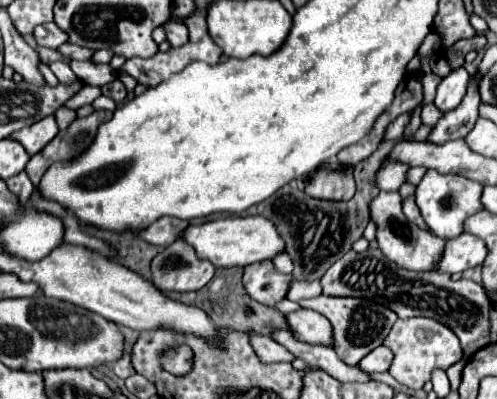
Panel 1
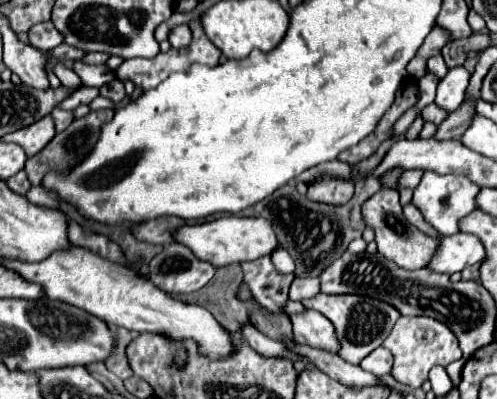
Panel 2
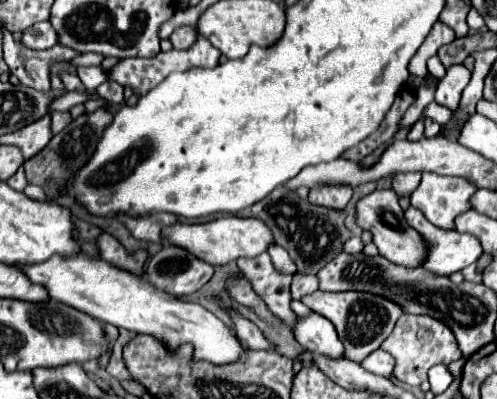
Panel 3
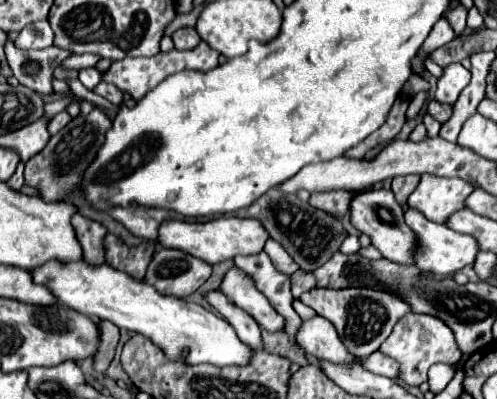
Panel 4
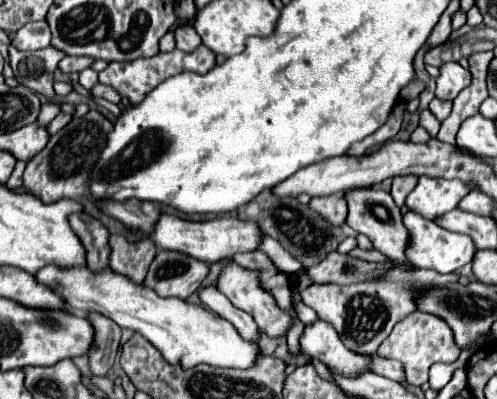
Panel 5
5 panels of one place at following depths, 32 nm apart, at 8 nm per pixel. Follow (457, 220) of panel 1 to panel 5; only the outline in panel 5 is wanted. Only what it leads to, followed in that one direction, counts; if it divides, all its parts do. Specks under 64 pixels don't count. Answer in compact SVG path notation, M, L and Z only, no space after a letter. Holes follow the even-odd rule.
M420 176L416 188L406 198L406 206L428 220L434 220L436 216L454 210L468 192L470 188L460 184L460 180L432 180Z

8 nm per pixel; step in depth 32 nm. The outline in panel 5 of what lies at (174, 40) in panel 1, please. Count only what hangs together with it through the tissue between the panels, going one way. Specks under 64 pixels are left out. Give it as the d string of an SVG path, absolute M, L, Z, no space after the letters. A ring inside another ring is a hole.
M192 26L176 28L174 36L176 36L176 48L182 50L182 52L194 52L202 44L200 36L196 34L196 30Z

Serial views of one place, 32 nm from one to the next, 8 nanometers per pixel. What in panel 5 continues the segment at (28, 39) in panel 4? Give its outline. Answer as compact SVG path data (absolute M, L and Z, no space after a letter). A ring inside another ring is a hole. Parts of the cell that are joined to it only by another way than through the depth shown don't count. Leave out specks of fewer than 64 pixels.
M40 20L40 22L30 22L30 24L22 26L14 34L12 46L16 50L38 50L38 48L50 46L50 28L48 28L48 24L44 20Z

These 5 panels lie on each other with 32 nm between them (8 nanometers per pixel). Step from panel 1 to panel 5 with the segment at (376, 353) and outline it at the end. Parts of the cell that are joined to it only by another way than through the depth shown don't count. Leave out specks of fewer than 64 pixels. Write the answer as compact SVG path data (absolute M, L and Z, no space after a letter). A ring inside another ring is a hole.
M372 356L374 362L372 362L372 370L384 378L390 378L390 380L396 380L396 382L406 382L406 374L404 374L404 364L400 364L398 360L386 360L386 358L380 358L380 356Z

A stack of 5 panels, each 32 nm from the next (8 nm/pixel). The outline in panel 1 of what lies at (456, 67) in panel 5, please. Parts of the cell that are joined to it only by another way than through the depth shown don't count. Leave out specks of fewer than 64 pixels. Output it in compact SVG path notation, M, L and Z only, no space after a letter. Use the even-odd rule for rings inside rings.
M464 68L452 70L452 72L438 84L438 92L436 92L434 104L436 104L442 112L450 112L450 110L458 108L458 104L462 102L464 94L466 94L468 80L470 80L470 74L468 74Z

